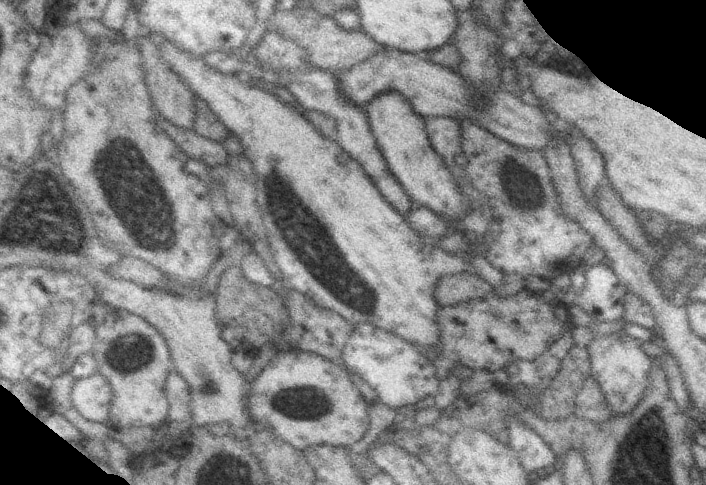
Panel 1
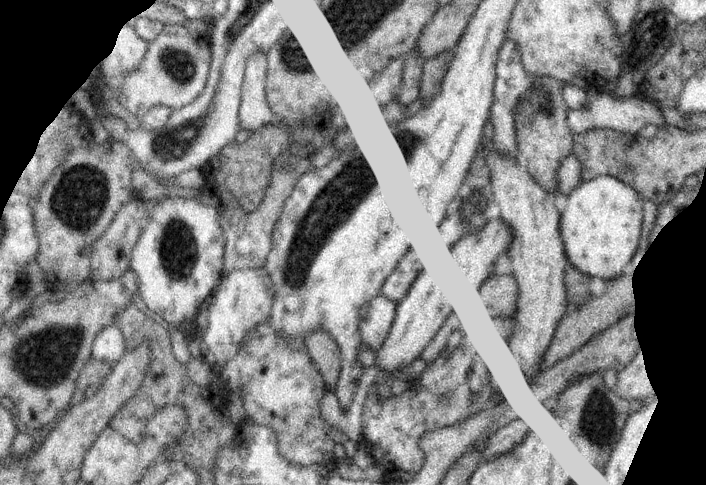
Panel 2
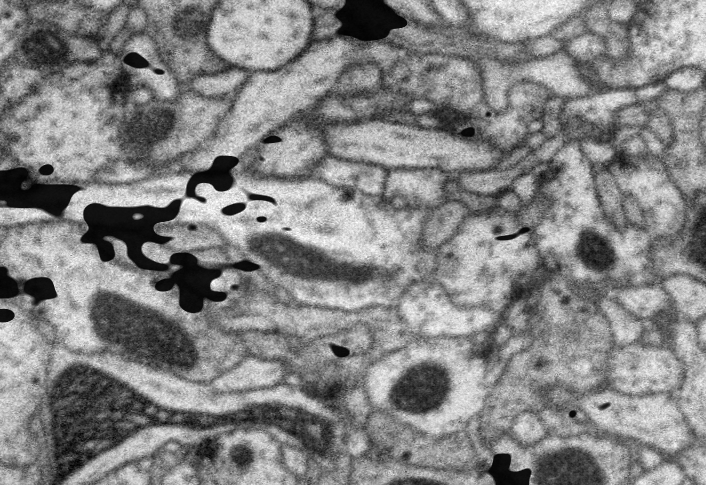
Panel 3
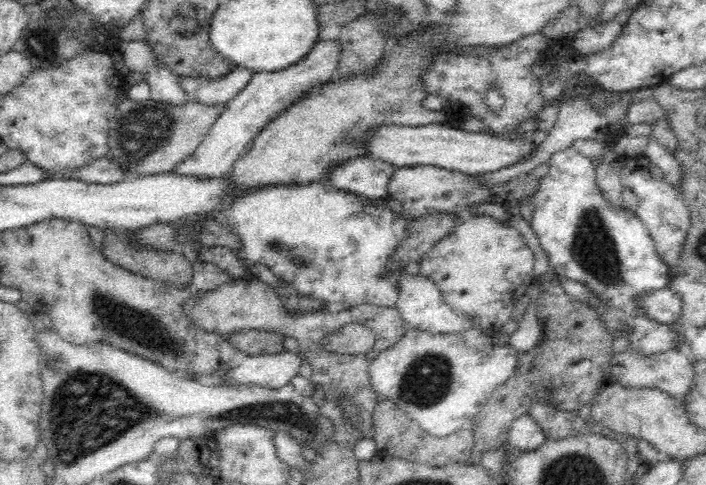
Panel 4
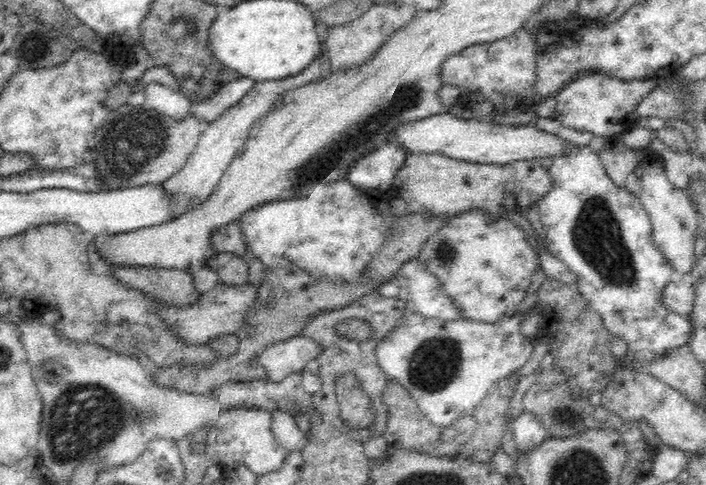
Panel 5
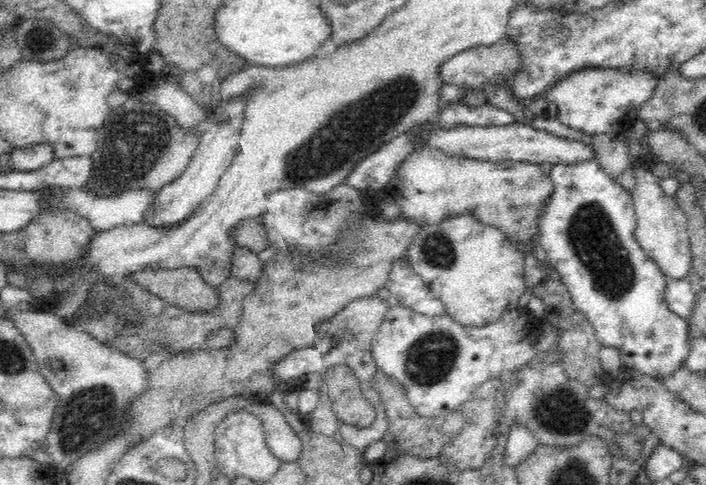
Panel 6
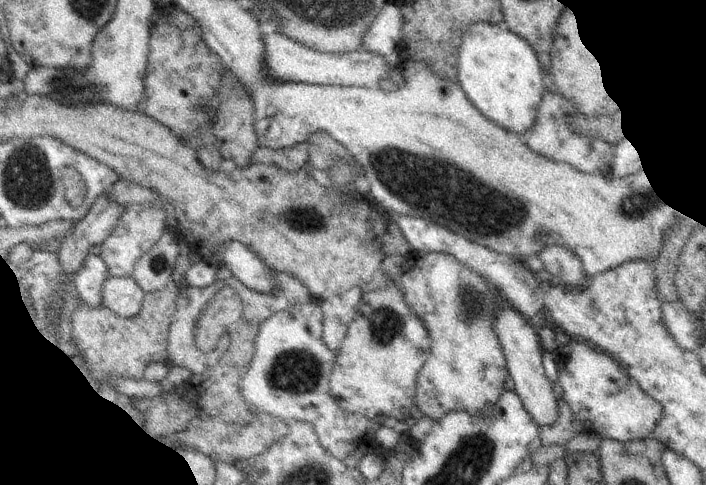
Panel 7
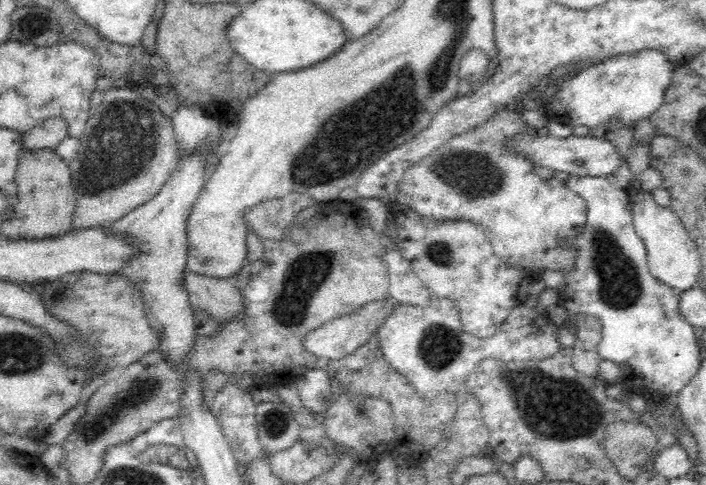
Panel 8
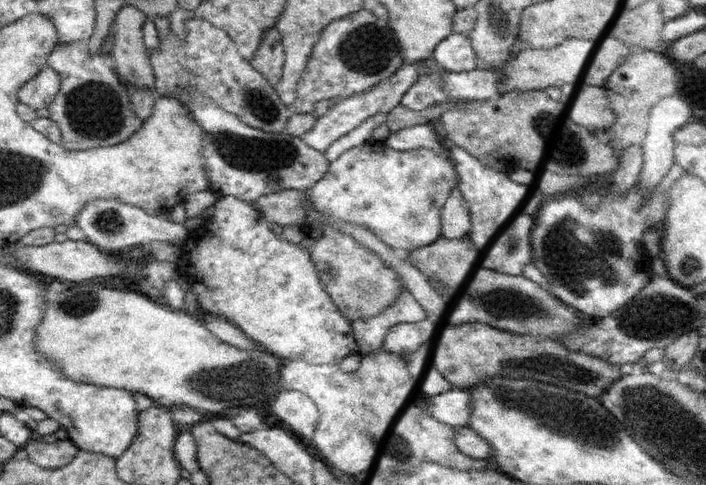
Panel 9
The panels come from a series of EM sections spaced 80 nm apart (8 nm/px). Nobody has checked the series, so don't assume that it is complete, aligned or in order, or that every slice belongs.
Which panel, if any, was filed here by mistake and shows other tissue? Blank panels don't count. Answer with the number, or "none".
9

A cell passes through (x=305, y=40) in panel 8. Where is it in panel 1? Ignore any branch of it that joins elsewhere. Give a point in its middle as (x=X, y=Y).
(x=400, y=7)

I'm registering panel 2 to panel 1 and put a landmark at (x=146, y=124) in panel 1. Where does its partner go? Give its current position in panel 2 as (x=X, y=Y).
(x=422, y=4)

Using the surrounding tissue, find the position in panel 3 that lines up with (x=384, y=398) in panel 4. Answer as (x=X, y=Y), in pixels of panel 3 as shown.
(x=384, y=398)

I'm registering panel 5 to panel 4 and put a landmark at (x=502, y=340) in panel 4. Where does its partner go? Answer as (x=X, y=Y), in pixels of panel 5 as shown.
(x=506, y=332)

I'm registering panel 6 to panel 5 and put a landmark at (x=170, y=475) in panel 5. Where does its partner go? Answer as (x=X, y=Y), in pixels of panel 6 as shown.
(x=176, y=474)

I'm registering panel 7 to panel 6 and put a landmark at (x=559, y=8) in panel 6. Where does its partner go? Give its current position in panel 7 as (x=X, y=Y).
(x=653, y=313)

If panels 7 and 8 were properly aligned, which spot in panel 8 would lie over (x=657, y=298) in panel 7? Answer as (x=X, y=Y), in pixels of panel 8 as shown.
(x=550, y=4)

